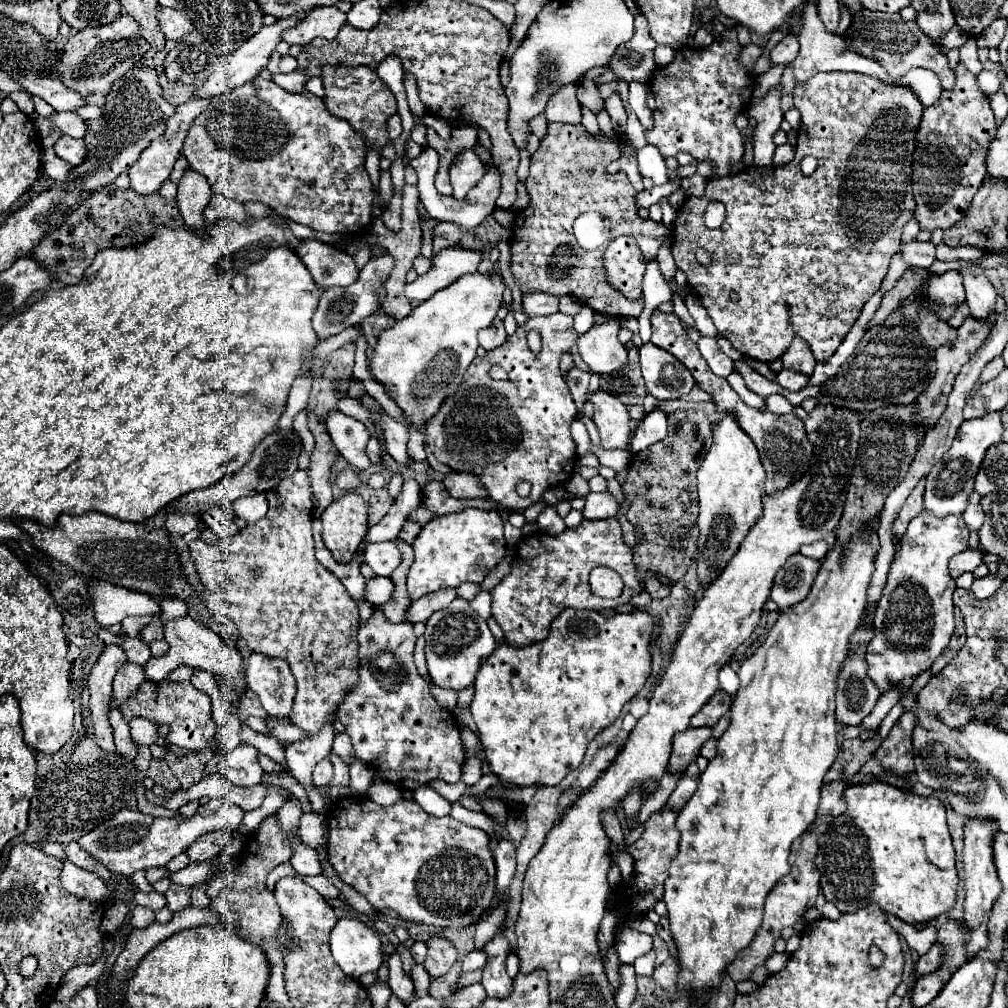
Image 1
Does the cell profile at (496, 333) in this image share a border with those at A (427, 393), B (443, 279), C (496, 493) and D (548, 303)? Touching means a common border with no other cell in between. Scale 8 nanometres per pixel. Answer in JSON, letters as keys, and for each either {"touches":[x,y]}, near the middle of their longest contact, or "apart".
{"A":{"touches":[482,328]},"B":"apart","C":{"touches":[498,346]},"D":"apart"}

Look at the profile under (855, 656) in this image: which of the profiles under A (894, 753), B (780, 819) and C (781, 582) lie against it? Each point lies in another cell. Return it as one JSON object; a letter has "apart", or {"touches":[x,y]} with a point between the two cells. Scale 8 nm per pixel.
{"A":"apart","B":{"touches":[839,673]},"C":"apart"}

